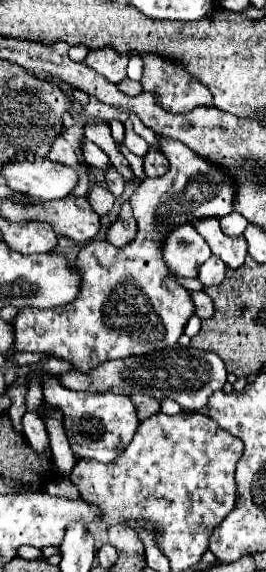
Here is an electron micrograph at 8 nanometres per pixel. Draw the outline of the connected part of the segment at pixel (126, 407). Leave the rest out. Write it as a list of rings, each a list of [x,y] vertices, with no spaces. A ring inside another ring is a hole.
[[[45,381],[43,385],[43,395],[45,403],[59,407],[63,411],[63,421],[67,435],[75,435],[75,443],[71,443],[73,453],[77,457],[87,457],[95,459],[101,463],[111,463],[133,439],[139,419],[137,419],[137,409],[133,401],[127,395],[117,395],[117,393],[73,393],[71,389],[61,389],[57,381]],[[71,417],[73,417],[73,427],[71,427]]]

